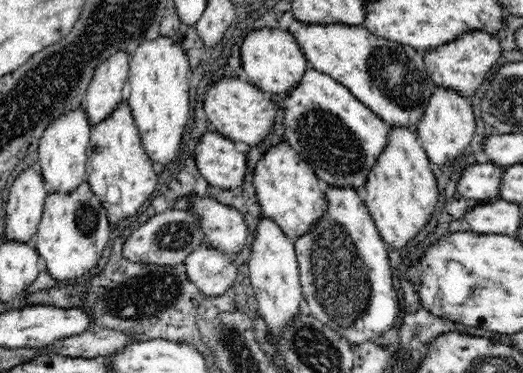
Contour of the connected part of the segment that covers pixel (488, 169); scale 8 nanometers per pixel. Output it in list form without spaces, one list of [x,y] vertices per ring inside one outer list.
[[[492,162],[473,163],[462,172],[457,190],[461,196],[476,203],[499,198],[504,171]]]

